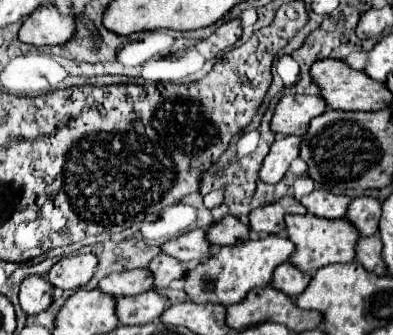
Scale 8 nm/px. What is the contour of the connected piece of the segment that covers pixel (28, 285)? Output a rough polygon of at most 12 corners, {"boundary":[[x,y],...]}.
{"boundary":[[32,275],[20,285],[20,307],[38,315],[52,303],[48,279]]}

